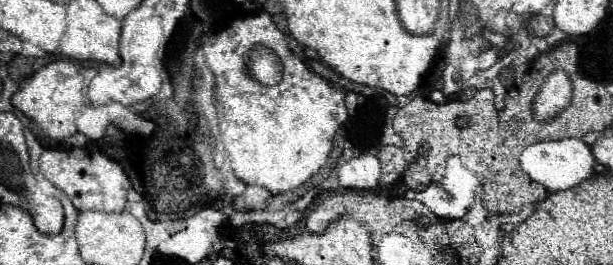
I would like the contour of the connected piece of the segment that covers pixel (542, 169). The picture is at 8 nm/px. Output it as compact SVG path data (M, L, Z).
M557 139L557 141L541 141L529 145L521 153L521 169L547 191L567 191L577 187L593 173L595 159L591 149L581 139Z

